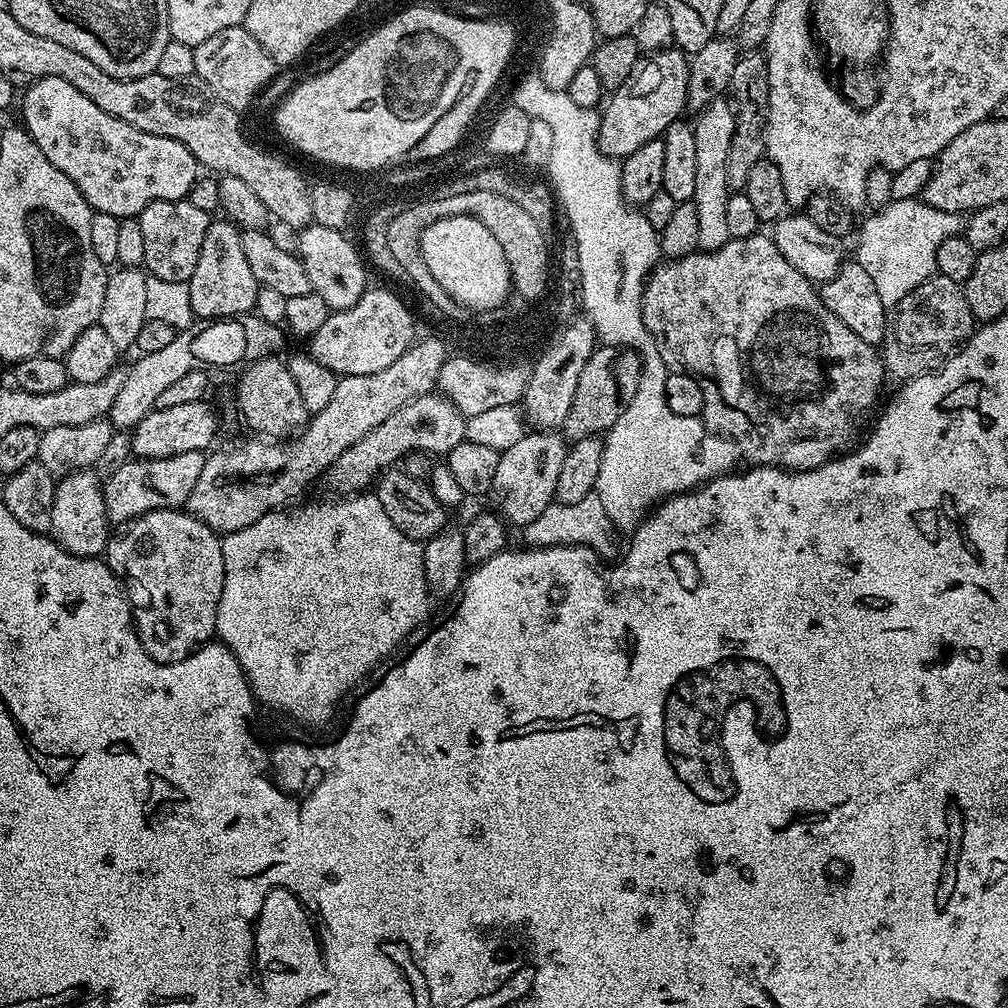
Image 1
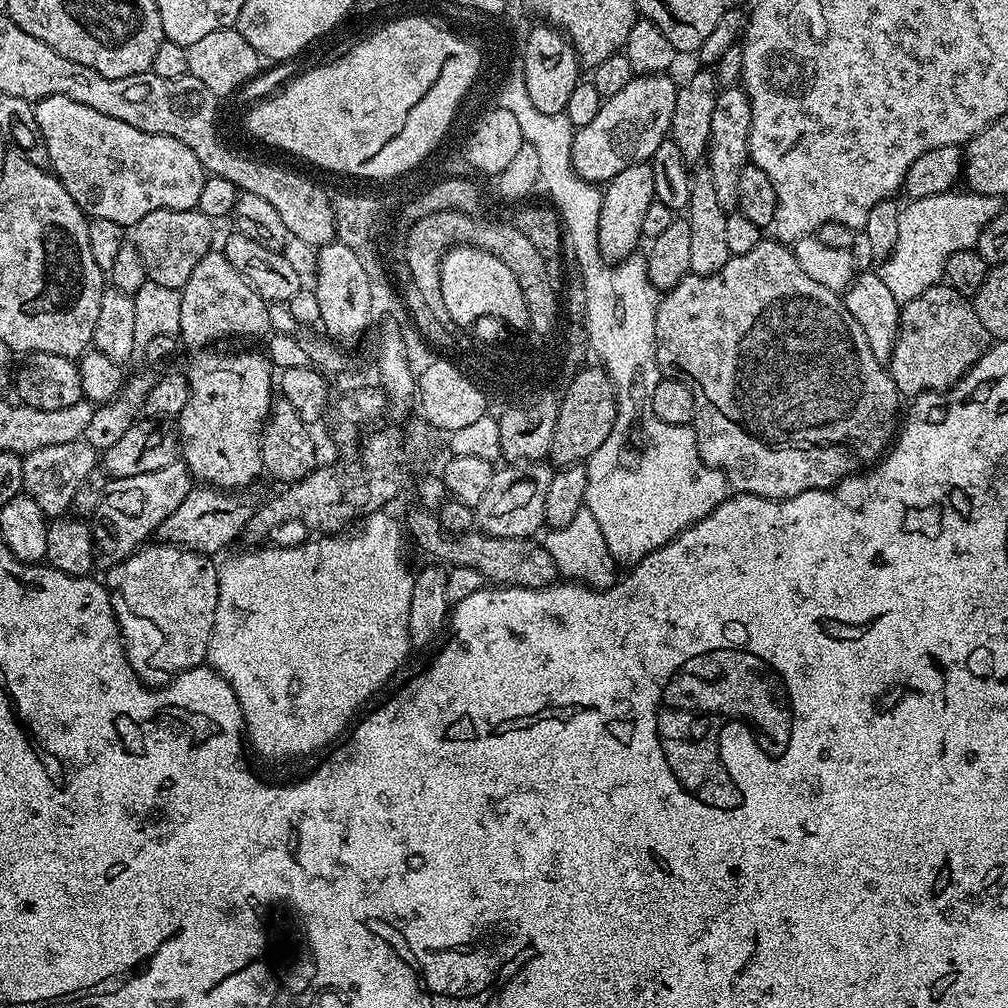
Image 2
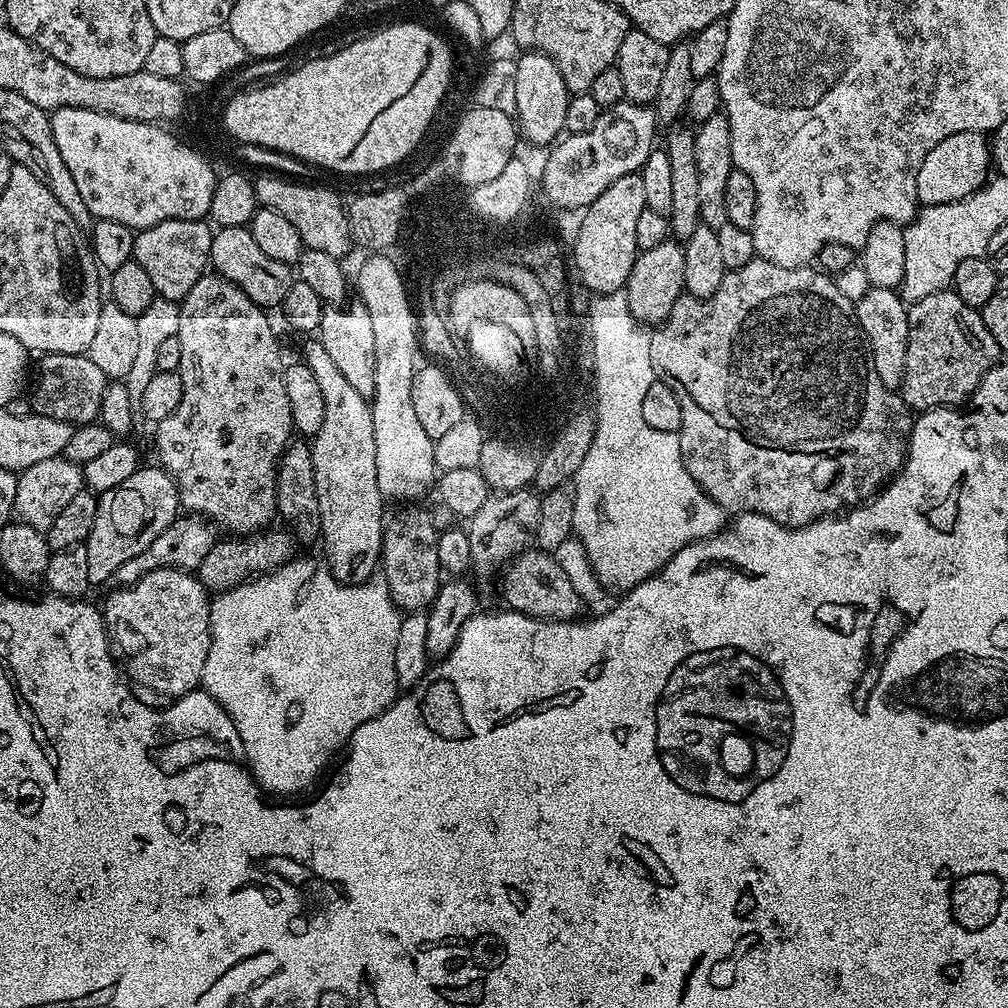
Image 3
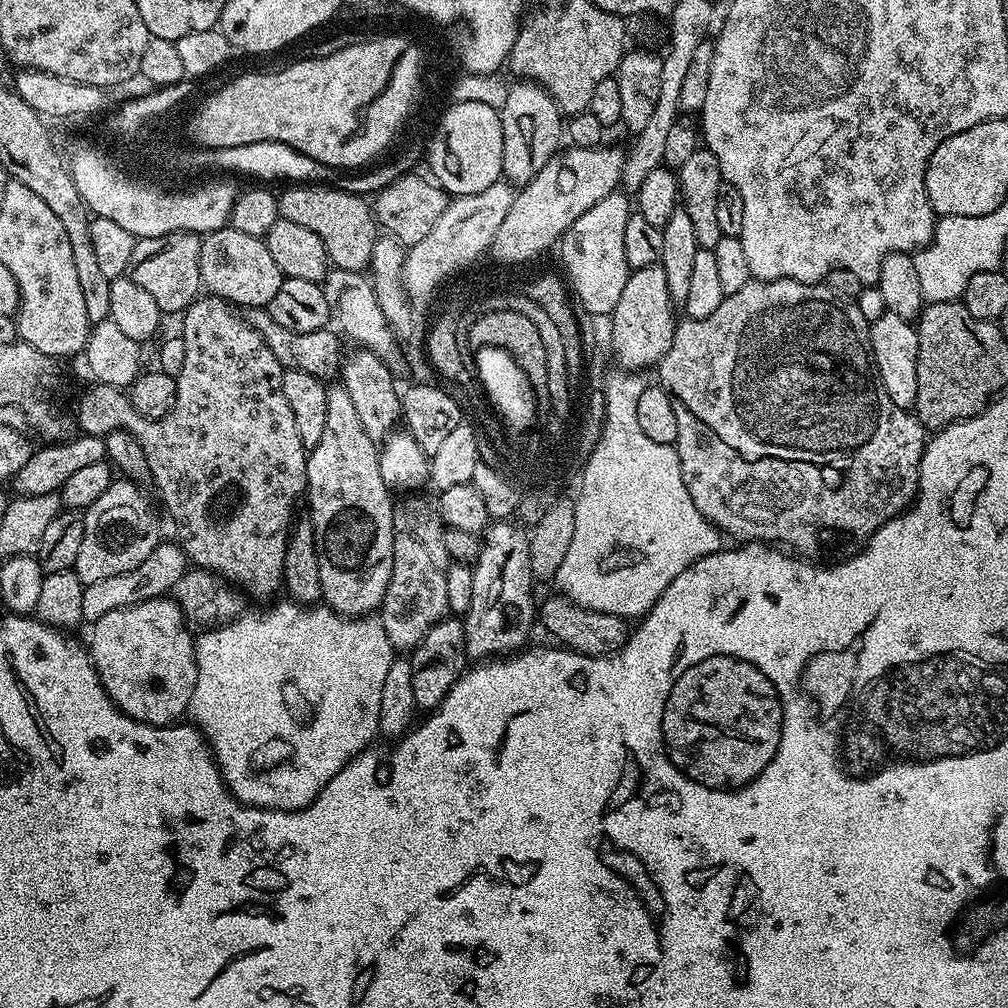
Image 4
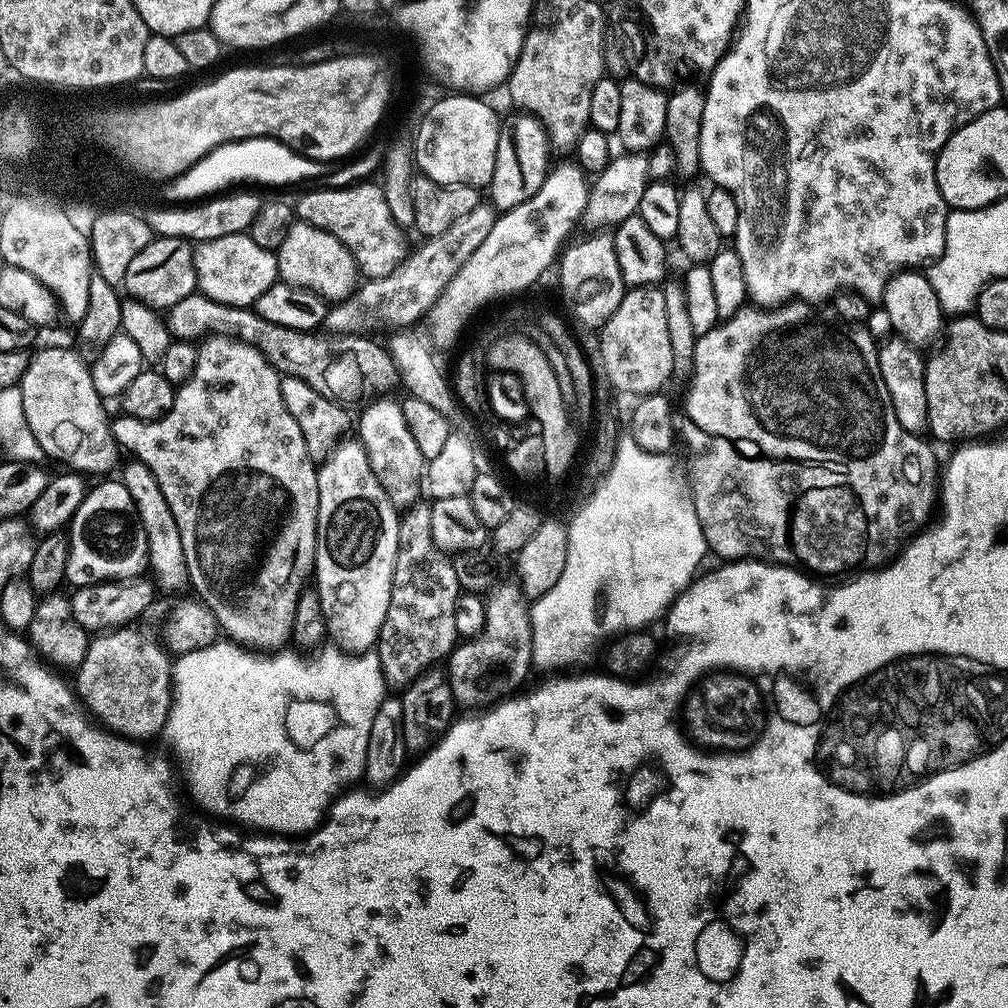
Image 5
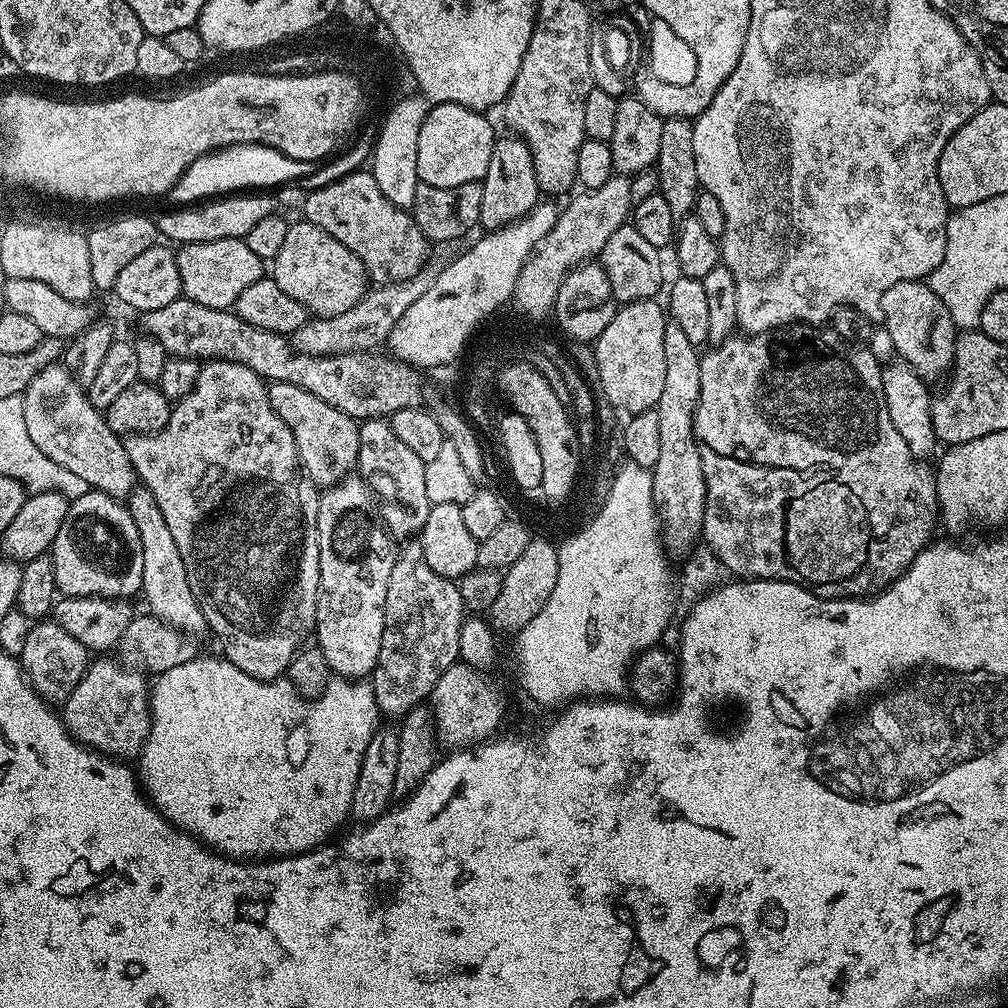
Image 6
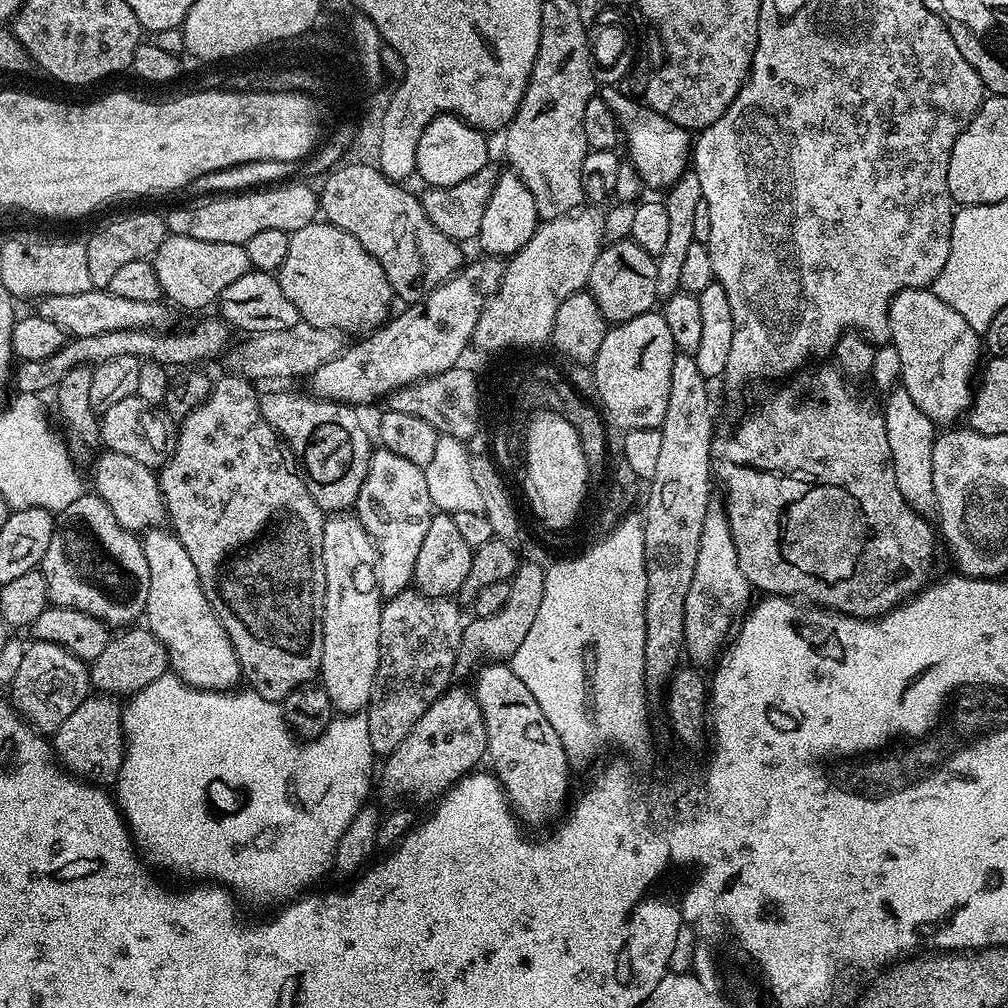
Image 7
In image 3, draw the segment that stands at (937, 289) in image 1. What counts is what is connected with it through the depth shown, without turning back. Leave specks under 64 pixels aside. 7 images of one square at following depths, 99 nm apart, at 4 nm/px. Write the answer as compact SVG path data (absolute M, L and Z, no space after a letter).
M945 290L921 300L911 301L907 310L906 370L904 383L898 389L899 395L904 397L905 404L916 414L941 406L963 405L986 373L1001 359L1002 353L998 342L994 342L994 334L986 330L986 322L980 317L979 311L966 306L966 302L962 302L962 298L958 298L954 290Z

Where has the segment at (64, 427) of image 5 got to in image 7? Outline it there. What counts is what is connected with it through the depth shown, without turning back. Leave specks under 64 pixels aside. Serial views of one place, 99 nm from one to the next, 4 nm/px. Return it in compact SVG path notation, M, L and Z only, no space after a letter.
M107 450L101 453L92 468L92 480L96 483L95 495L100 496L106 506L110 506L110 514L114 514L114 518L118 518L118 522L126 530L137 534L163 525L166 513L157 473L142 466L142 462L134 462L134 458L126 458L126 454Z

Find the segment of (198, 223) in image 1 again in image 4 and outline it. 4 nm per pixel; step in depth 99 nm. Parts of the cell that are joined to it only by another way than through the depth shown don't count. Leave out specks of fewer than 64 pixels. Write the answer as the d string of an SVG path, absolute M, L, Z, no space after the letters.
M175 232L162 234L158 238L137 239L134 254L130 254L127 275L153 296L161 313L183 313L201 295L200 241L201 237L194 232Z

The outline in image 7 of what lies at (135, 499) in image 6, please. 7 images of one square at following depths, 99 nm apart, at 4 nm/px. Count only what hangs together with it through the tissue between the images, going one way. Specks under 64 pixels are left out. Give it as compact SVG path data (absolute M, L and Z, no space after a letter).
M164 526L149 528L143 533L142 543L146 554L146 566L150 566L150 594L146 594L144 607L146 627L149 632L155 634L158 642L162 642L162 646L166 646L171 671L181 680L185 680L190 687L203 688L205 692L227 692L235 689L239 685L236 683L241 683L242 680L238 654L234 654L234 646L222 622L218 622L198 582L198 570L194 570L194 562L190 562L190 554L186 554L186 546L182 546L175 532Z

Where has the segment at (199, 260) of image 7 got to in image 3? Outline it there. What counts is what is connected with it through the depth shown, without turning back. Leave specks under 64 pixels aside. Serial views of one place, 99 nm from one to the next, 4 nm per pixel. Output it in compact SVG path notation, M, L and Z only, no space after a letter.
M216 228L212 233L210 246L210 264L215 275L234 282L255 304L265 310L279 309L286 298L286 290L294 283L294 272L289 265L278 262L278 258L269 258L254 242L251 231L242 228Z

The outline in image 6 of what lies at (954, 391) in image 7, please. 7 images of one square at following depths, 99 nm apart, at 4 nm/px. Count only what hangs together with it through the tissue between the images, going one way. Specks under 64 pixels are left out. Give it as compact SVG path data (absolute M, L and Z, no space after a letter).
M907 280L898 282L898 286L890 286L890 290L882 294L880 308L884 312L882 327L890 330L890 338L894 338L896 356L914 366L926 382L933 382L940 375L941 379L952 367L958 335L954 318L950 318L950 310L942 306L942 298L938 298L927 283Z

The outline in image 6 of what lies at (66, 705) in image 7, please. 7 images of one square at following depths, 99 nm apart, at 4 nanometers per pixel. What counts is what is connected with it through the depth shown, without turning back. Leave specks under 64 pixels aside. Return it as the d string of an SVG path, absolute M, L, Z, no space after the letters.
M45 618L33 623L30 634L26 634L26 646L22 646L22 654L18 659L33 690L47 704L60 706L70 698L74 686L82 682L90 663L90 653L86 646L82 646L82 642L78 642L78 638L66 634L66 630L62 630L55 620Z

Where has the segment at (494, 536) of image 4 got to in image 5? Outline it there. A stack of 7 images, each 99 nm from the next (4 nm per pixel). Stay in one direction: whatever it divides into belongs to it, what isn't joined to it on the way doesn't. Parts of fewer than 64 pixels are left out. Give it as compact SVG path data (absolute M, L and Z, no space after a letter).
M515 579L493 583L484 600L485 622L475 636L457 643L451 656L446 660L448 681L457 705L468 710L480 710L491 706L525 687L528 671L533 671L532 662L532 609L530 601Z

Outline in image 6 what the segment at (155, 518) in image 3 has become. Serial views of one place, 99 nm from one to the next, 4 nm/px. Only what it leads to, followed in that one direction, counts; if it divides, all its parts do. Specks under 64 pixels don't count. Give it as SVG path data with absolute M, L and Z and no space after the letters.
M90 490L68 505L66 522L50 549L54 582L60 596L101 596L128 600L142 586L142 542L127 503Z

